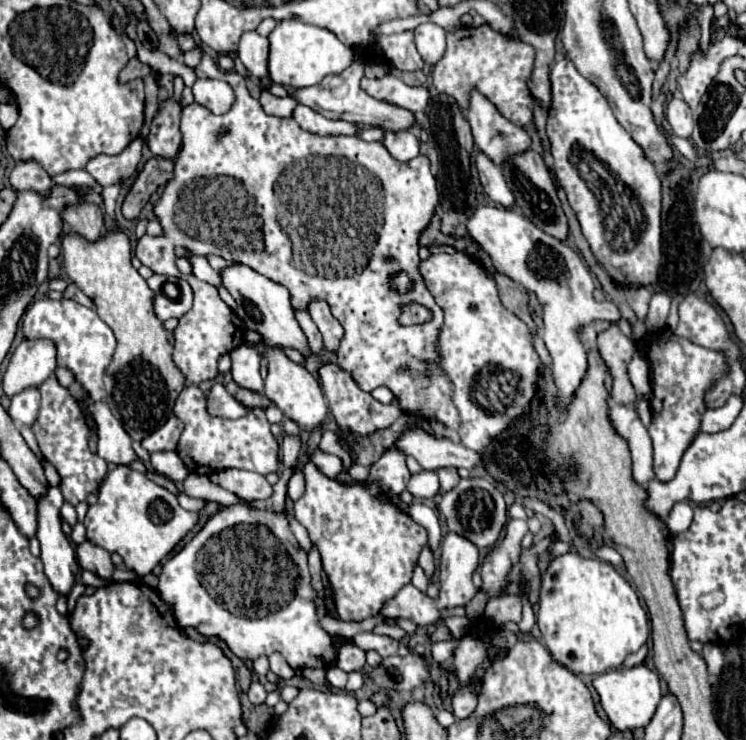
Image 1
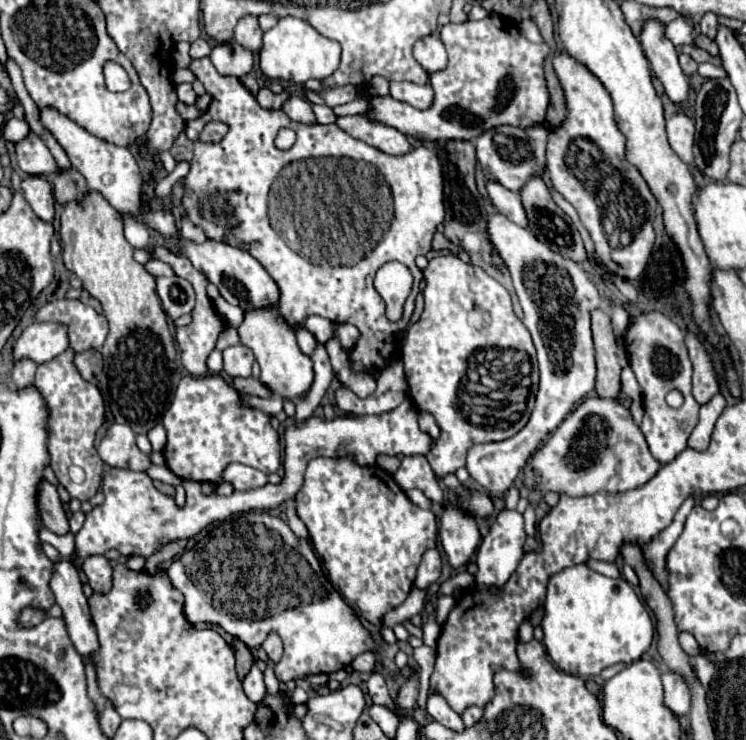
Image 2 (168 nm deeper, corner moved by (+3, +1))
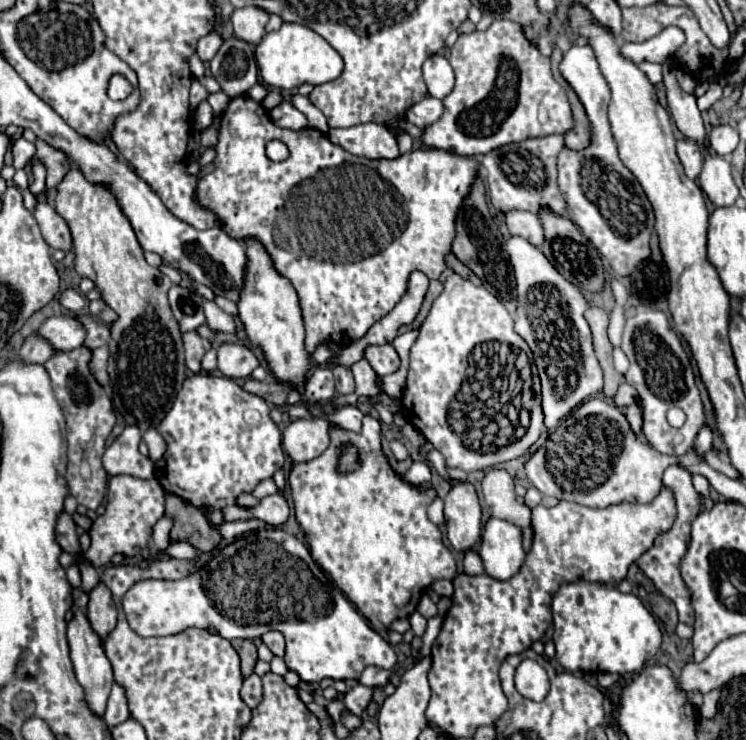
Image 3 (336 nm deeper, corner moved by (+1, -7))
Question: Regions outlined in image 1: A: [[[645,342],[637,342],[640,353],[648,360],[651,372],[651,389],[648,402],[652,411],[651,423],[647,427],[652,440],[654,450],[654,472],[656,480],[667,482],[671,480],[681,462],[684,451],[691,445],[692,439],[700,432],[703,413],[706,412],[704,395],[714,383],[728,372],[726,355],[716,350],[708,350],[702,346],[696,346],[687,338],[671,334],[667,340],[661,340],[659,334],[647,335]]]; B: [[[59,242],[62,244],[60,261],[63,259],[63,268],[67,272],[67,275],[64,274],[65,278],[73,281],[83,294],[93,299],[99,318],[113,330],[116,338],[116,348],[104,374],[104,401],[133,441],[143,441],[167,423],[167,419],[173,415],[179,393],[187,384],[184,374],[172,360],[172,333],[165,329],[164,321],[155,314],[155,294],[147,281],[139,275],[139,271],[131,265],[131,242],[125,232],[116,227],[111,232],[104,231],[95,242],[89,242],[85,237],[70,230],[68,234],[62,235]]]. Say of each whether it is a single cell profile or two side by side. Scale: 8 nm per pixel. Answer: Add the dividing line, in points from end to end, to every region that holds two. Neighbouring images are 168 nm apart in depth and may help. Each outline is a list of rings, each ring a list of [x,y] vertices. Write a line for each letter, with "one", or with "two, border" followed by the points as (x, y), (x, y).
A: one
B: one

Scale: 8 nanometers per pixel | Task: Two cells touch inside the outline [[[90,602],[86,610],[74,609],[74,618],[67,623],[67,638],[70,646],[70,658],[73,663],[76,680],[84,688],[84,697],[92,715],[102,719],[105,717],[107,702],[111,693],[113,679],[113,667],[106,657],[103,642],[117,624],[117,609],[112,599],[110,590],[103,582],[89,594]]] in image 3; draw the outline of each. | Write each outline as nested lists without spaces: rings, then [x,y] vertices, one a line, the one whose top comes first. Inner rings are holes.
[[[103,582],[89,594],[90,602],[86,607],[86,618],[92,631],[98,635],[100,641],[108,637],[117,624],[117,609],[110,590]]]
[[[74,609],[74,618],[67,623],[67,638],[70,646],[70,658],[73,663],[76,680],[84,688],[84,697],[92,715],[102,719],[105,717],[107,702],[111,693],[111,687],[115,682],[113,679],[113,667],[106,657],[103,641],[92,631],[85,610]]]

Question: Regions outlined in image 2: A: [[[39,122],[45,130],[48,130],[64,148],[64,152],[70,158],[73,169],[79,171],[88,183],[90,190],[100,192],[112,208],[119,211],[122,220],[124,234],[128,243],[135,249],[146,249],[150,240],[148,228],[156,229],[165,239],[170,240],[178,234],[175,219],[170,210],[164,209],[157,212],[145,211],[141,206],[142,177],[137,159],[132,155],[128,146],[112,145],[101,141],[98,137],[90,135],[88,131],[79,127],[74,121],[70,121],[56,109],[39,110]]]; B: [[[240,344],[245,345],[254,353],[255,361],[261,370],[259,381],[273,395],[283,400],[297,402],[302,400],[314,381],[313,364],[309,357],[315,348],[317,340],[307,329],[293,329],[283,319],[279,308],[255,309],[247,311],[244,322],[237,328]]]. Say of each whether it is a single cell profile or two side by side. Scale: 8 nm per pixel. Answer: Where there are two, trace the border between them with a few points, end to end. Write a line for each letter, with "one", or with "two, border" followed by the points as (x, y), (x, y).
A: two, border (119, 212), (129, 213), (147, 228)
B: two, border (295, 330), (297, 347), (308, 356)

